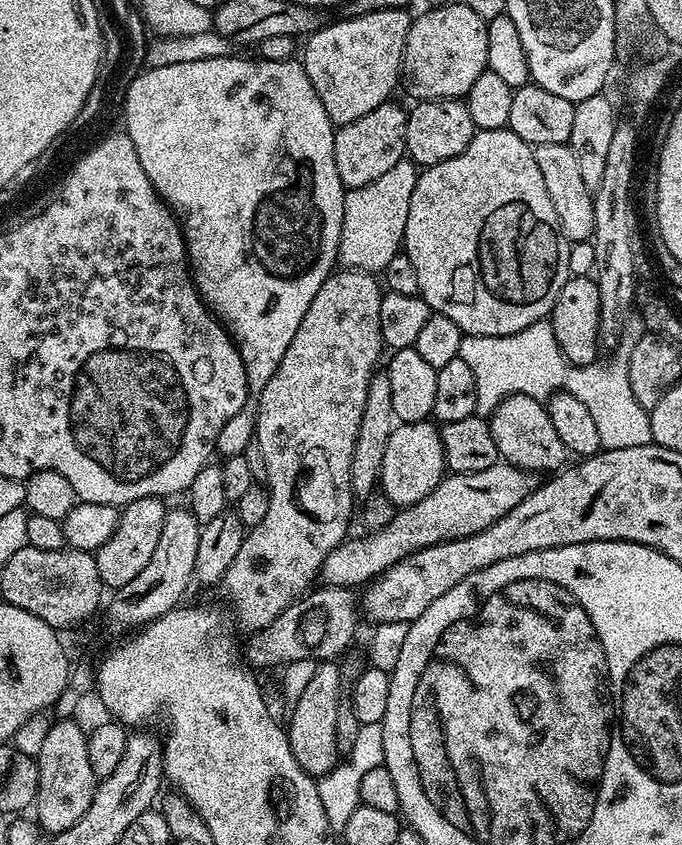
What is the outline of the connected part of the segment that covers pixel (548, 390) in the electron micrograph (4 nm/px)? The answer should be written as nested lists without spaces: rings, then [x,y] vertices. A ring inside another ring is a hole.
[[[542,319],[512,336],[498,338],[465,335],[461,342],[459,359],[468,363],[468,368],[476,379],[476,406],[481,413],[491,413],[501,407],[511,392],[521,392],[524,398],[547,401],[548,395],[560,392],[556,384],[564,380],[564,365],[568,362],[559,349],[554,330],[547,319]]]

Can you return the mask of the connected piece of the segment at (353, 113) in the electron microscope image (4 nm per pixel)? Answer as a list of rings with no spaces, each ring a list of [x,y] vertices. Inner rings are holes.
[[[382,8],[379,10],[368,10],[365,16],[356,16],[353,20],[344,20],[325,32],[313,31],[307,37],[308,46],[304,50],[302,63],[315,97],[320,100],[333,125],[343,126],[353,124],[361,120],[363,116],[375,113],[376,108],[388,96],[392,84],[388,81],[388,74],[392,70],[394,60],[399,59],[404,33],[410,23],[409,13],[403,8]]]

